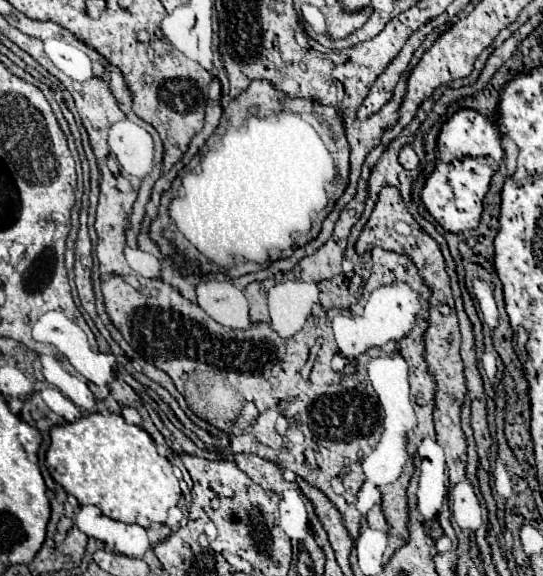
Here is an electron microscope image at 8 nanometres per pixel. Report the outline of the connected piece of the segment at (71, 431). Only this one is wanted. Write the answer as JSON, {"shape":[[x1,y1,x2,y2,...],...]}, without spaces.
{"shape":[[88,414,72,424,56,424,50,432,52,444,46,452,46,466,58,486,72,494,78,504,96,506,104,516,124,522,138,524,142,528,150,528,152,524,164,524,168,518,168,510,174,508,182,496,178,478,174,476,172,464,158,456,156,444,150,434,134,424,126,424,120,414]]}

